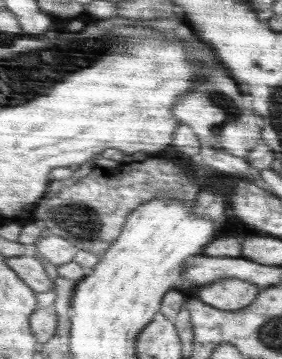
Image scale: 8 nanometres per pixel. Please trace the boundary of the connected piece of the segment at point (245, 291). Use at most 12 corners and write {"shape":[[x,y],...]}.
{"shape":[[240,279],[200,286],[192,294],[216,309],[236,311],[261,291]]}

